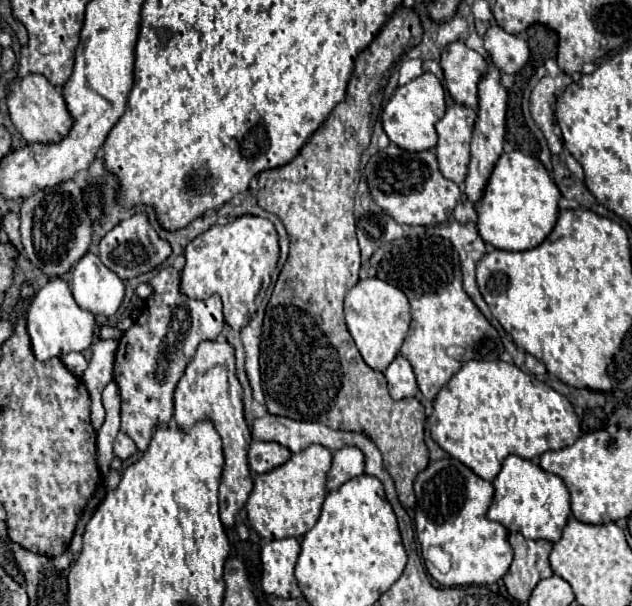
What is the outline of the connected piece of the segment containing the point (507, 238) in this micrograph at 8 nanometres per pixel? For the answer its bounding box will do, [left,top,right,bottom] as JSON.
[477,151,561,251]

